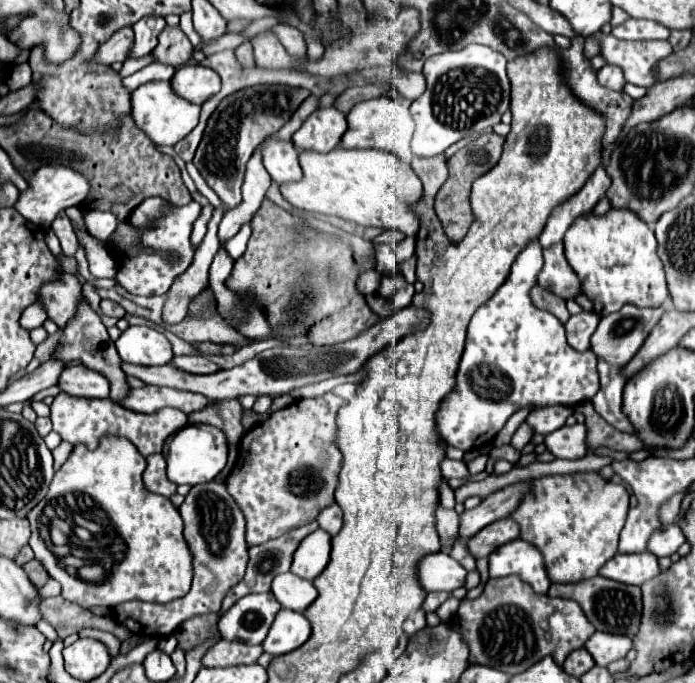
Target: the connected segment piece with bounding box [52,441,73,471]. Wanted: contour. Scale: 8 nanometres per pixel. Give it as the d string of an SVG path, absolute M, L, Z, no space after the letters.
M62 441L53 451L53 459L54 459L54 469L55 471L59 470L61 466L68 459L71 451L73 449L73 445L68 442Z

